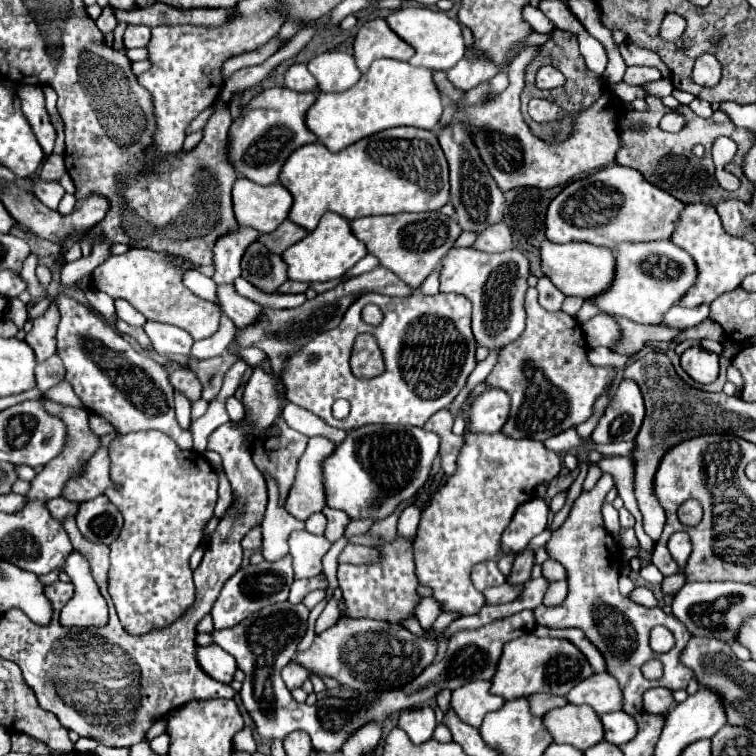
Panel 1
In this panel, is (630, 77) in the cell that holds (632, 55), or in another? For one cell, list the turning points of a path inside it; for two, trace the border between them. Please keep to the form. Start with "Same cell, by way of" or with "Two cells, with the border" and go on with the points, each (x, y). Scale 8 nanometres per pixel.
Two cells, with the border (628, 67), (644, 66), (656, 68), (657, 70), (659, 70), (659, 72), (662, 72), (662, 77)

